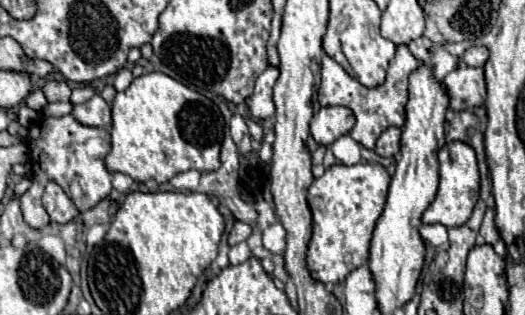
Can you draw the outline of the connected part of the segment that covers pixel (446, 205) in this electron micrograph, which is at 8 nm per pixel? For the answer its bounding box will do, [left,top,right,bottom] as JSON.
[422,142,480,228]

